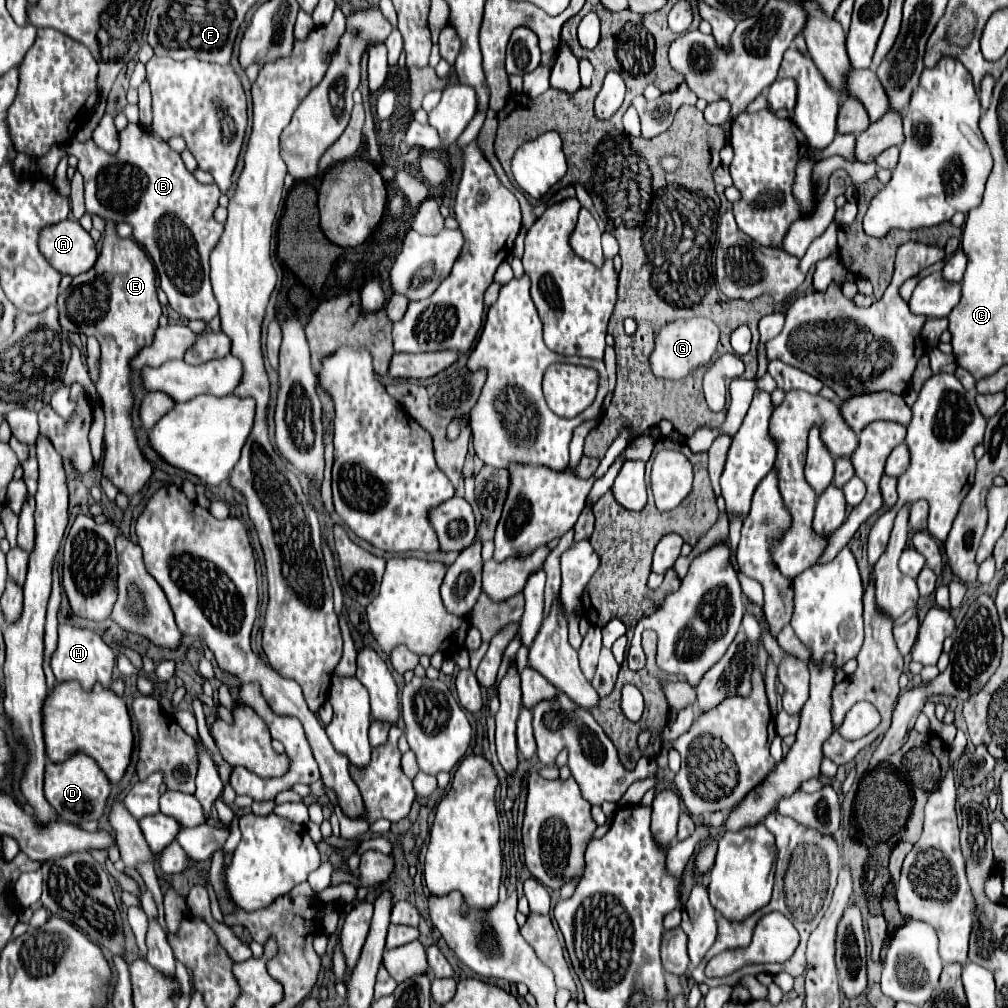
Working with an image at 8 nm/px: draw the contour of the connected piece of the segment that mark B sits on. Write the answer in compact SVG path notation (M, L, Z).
M128 123L122 130L122 142L120 150L116 154L106 154L102 148L94 144L94 140L88 142L66 142L64 150L68 154L74 154L78 158L78 172L84 176L84 198L86 198L86 212L96 214L104 220L126 220L134 228L134 238L140 242L146 252L150 254L160 288L168 296L170 306L180 312L186 318L200 318L206 324L218 316L218 302L212 292L210 284L210 262L208 256L214 248L214 244L222 236L222 224L214 220L214 210L218 206L220 190L216 184L200 184L194 180L194 176L186 170L182 164L182 158L178 152L174 152L168 142L156 140L152 134L142 134L139 123Z

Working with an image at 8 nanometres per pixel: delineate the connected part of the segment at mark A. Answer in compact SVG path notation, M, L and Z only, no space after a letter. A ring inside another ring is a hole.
M62 220L42 228L38 248L52 268L68 276L90 270L98 258L92 236L76 220Z

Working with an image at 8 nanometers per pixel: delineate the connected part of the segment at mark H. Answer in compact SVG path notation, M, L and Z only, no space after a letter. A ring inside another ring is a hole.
M60 624L58 626L58 648L52 656L52 672L58 682L66 680L76 680L82 684L82 688L92 690L94 684L110 686L112 682L112 670L114 670L116 658L110 646L100 638L100 634L86 630L86 628L76 628L72 624Z

